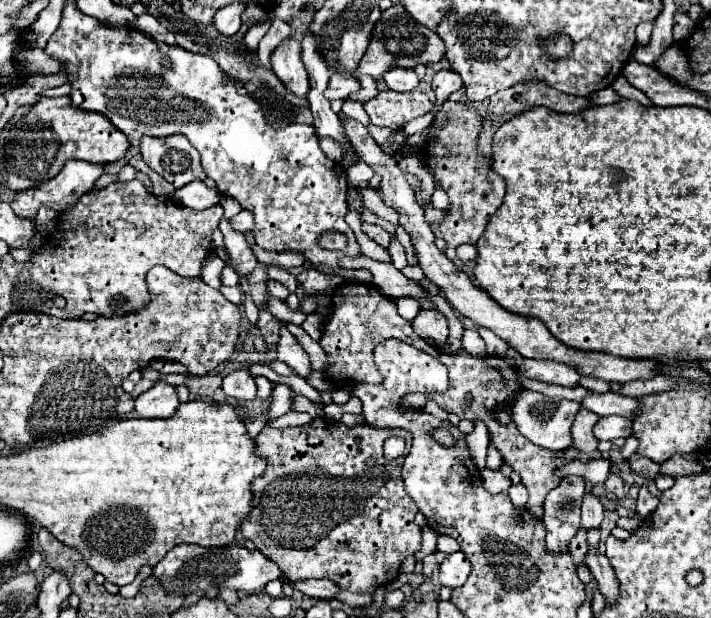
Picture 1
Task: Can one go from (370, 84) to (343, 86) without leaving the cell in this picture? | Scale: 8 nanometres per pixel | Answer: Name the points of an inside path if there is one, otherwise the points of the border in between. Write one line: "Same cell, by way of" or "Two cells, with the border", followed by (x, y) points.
Two cells, with the border (353, 97), (362, 90), (362, 86), (360, 85), (360, 81), (358, 81), (358, 78)

